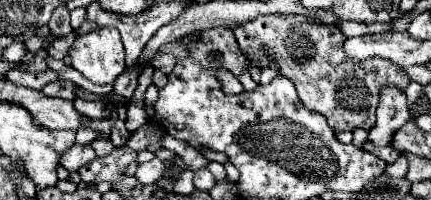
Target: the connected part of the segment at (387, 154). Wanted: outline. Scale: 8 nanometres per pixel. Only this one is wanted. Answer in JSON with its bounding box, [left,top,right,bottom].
[363,142,399,164]

